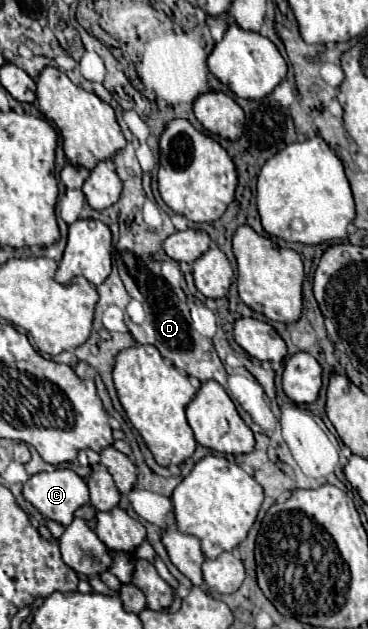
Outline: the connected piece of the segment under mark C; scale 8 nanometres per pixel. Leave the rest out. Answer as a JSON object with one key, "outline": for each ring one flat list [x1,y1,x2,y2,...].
{"outline":[[69,468,39,472,23,486,23,496,47,518,71,524,73,512,89,502,89,490,81,476]]}

